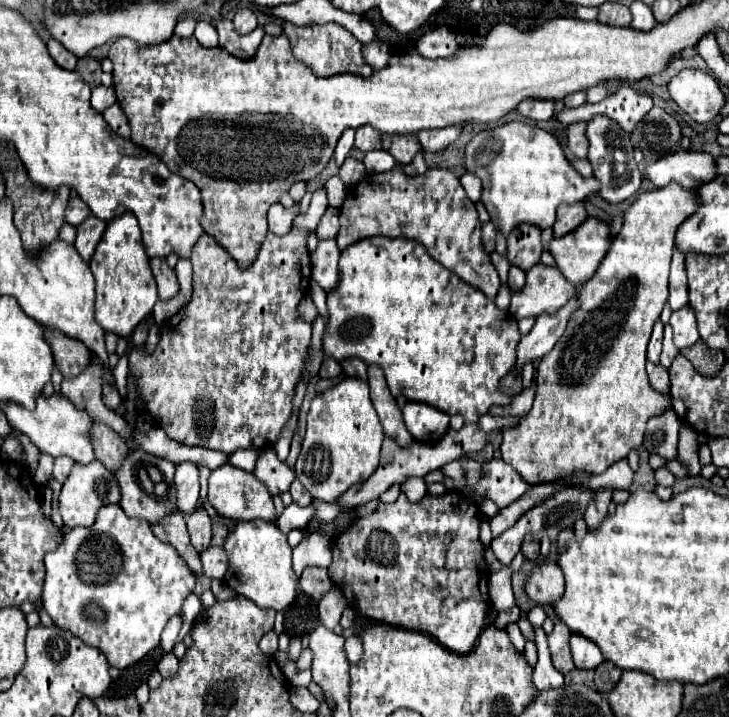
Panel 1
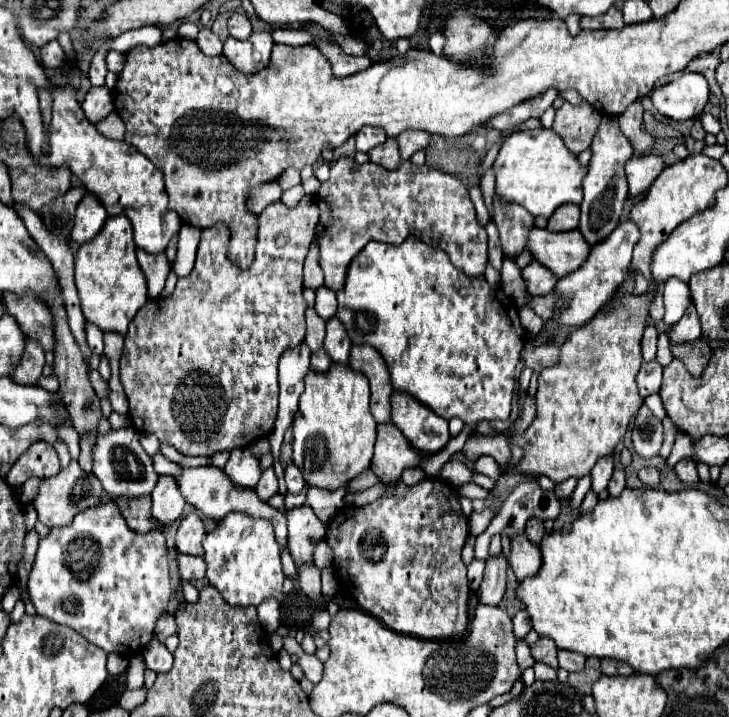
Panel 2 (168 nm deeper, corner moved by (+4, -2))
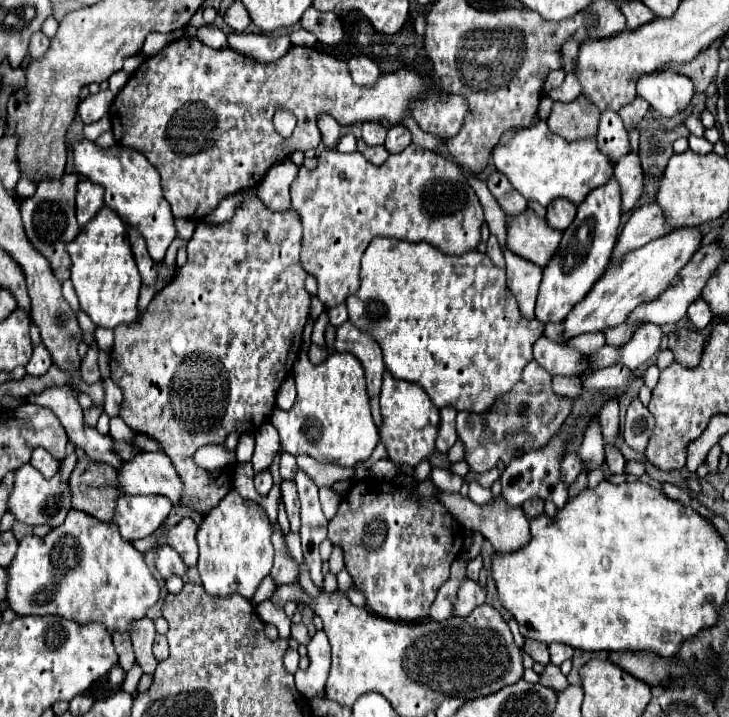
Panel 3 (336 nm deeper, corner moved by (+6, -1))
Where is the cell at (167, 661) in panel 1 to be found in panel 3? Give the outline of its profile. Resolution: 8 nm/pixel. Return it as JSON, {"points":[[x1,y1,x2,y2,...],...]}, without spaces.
{"points":[[156,635,154,639,154,657,156,661,164,661,168,657,168,641,164,635]]}

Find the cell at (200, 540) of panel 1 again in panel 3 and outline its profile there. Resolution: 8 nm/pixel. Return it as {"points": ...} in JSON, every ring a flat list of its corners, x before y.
{"points":[[182,519,168,531,168,537,166,537,166,543,178,551,186,567,194,567,198,561,196,529,198,525,192,519]]}

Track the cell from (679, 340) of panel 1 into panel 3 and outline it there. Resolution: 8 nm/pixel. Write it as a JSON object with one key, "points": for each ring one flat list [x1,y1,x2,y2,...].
{"points":[[698,297,698,299,688,307,688,319,690,319,690,323,692,323,696,329,704,329,704,327,710,323,712,311,708,309,708,303,706,303,702,297]]}

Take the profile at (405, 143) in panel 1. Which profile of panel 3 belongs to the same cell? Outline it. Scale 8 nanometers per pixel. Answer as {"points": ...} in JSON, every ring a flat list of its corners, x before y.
{"points":[[358,139,358,151,360,151,370,163,374,163,374,165,382,165,382,163,388,159,388,155,390,155,384,147,368,147,368,145,364,145,362,139]]}

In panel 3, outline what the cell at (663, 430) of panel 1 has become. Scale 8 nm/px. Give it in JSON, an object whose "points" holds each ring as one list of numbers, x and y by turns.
{"points":[[634,399,628,407,626,421,624,421,624,441,626,441,626,445,632,447,638,453,644,453,652,431,654,431,654,417,650,415,650,411,638,399]]}

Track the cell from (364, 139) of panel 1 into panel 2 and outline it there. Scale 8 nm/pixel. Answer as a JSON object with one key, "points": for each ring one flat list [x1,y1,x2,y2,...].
{"points":[[364,126,356,134,356,150,358,152,370,152,374,146,382,144,386,140,386,132,376,126]]}

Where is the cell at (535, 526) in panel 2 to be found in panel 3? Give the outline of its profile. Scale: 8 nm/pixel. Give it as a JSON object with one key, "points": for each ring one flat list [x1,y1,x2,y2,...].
{"points":[[540,499,526,501,526,503,522,505,522,509,524,509,524,513,526,513,528,519,534,519,534,517,538,517,540,513,544,513,544,501,540,501]]}

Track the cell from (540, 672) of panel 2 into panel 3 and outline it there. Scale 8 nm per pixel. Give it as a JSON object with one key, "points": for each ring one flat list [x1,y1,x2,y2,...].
{"points":[[550,663,550,665,544,669,544,673,540,675,540,683,546,685,546,687,552,687,552,689,558,689,558,691,568,685,568,681,566,681,566,677,562,675,560,667,556,667,556,665,552,665,552,663]]}

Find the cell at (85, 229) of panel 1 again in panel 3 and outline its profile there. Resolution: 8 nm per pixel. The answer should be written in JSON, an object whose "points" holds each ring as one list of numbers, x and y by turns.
{"points":[[80,181,76,189,76,217,80,227,84,227,104,207,104,189,92,181]]}

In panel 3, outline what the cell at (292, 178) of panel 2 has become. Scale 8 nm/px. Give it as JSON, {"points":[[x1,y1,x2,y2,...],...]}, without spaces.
{"points":[[290,159,276,163,264,175,264,181,256,187,258,197,270,209,290,209,290,185,296,179,296,175,298,175,298,167]]}

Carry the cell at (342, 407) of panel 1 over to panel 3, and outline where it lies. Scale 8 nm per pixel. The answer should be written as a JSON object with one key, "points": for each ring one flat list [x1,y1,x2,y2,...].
{"points":[[300,353,294,365,296,415,272,415,272,425,280,431,284,449,296,455,302,451,322,463,354,467,366,461,378,445,378,429,370,415,364,369,352,353,330,353,320,365,312,365,306,353]]}

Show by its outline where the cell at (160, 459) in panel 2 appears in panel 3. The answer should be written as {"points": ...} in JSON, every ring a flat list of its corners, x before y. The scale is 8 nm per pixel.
{"points":[[115,441,114,451,119,454,122,459,128,460,133,459,141,450,124,442]]}

